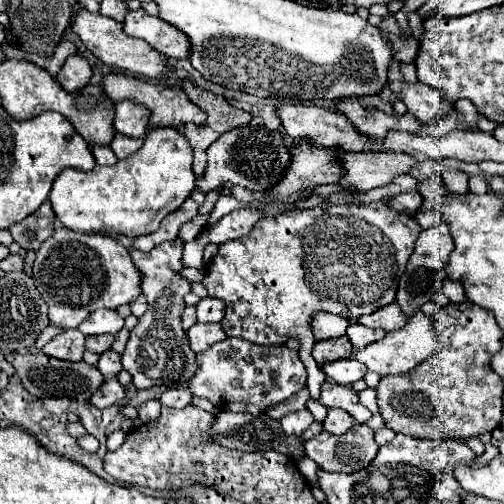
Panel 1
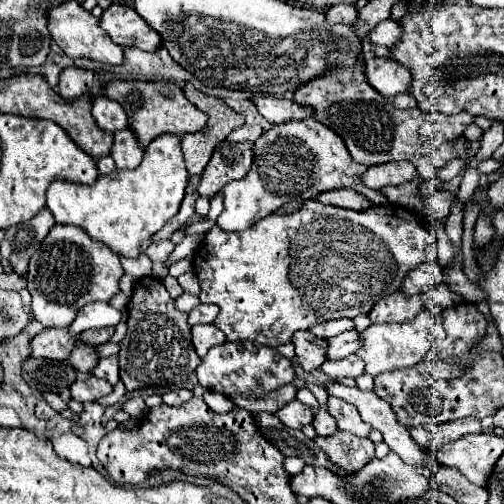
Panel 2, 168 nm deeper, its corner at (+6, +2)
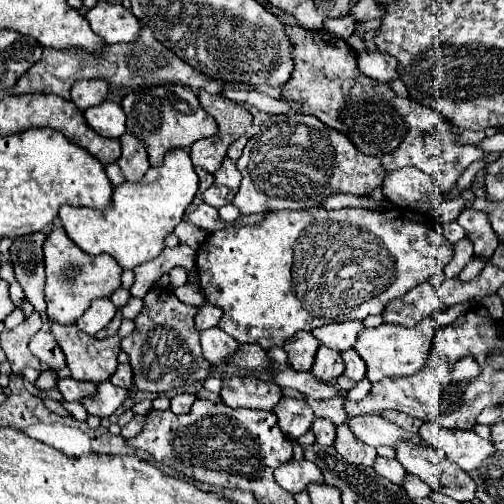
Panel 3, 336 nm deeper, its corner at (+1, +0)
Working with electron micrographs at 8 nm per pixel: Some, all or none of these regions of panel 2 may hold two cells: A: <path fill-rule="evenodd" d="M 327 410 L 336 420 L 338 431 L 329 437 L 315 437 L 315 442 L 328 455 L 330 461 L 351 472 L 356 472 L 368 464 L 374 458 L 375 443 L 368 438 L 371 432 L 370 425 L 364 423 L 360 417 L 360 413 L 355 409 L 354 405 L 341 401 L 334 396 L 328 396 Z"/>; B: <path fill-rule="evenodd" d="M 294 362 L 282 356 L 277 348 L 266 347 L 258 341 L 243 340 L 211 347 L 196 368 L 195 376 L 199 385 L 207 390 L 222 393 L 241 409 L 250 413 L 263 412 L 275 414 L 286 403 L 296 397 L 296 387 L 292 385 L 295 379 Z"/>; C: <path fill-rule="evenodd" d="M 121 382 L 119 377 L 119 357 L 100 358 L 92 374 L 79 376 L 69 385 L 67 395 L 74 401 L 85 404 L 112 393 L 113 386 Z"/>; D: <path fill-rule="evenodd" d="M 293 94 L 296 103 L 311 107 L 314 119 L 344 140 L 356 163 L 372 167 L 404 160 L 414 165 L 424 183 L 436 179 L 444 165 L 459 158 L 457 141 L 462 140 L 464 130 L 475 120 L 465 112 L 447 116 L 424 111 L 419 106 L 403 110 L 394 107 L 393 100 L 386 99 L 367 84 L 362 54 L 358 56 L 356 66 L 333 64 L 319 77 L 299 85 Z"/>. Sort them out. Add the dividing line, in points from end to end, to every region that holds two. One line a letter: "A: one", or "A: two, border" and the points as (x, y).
A: two, border (339, 430), (346, 430), (367, 438)
B: two, border (291, 384), (281, 384), (274, 390), (258, 396), (233, 394), (229, 397)
C: two, border (90, 374), (104, 379), (112, 386)
D: one

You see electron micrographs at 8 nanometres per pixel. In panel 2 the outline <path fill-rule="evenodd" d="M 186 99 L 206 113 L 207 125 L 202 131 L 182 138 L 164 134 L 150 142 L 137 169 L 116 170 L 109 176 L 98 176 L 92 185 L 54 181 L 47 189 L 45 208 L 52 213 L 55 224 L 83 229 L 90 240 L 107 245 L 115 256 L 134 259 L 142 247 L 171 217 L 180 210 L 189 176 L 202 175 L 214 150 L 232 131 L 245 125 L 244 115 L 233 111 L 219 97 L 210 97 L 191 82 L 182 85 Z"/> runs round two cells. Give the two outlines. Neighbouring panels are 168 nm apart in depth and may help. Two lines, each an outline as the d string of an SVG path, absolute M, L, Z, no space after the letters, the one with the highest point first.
M185 82L182 85L186 99L190 101L193 105L206 113L208 117L207 125L202 131L197 133L188 133L181 138L181 149L185 159L186 170L189 176L202 175L206 169L206 164L210 161L214 150L218 148L220 143L225 142L226 137L232 131L238 129L242 125L245 125L244 115L233 111L231 107L228 106L219 97L210 97L210 95L205 95L202 91L196 89L196 87L191 82Z
M164 134L150 142L140 166L137 169L116 170L109 176L98 176L92 185L70 184L64 181L54 181L47 189L45 208L52 213L55 224L71 225L83 229L90 240L107 245L115 256L134 259L140 255L142 247L150 243L153 237L171 217L180 210L185 189L189 182L185 159L181 149L181 138Z

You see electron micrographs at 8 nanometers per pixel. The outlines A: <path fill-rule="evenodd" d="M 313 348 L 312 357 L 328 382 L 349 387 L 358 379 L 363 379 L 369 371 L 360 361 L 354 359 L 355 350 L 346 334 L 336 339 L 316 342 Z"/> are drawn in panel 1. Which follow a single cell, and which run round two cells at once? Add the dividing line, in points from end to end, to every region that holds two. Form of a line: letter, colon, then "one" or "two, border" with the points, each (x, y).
A: two, border (353, 356), (331, 360), (320, 366)

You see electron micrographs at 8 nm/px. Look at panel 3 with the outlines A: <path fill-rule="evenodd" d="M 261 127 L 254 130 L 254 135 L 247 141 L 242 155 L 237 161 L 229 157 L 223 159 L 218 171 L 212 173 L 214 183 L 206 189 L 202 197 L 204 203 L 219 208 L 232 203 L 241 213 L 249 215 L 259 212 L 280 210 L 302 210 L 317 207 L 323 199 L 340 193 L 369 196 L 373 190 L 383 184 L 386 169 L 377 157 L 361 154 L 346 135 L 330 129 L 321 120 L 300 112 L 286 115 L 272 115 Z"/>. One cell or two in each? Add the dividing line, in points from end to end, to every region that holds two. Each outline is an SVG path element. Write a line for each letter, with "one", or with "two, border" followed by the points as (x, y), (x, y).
A: two, border (236, 161), (236, 168), (241, 179), (232, 202)

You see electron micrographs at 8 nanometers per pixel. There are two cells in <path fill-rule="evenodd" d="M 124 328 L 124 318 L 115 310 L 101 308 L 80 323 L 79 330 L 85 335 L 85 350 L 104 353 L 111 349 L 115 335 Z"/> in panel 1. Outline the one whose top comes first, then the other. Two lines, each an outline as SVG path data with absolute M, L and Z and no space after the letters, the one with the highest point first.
M107 308L94 311L79 325L80 332L85 336L116 335L122 328L124 328L124 318L117 311Z
M112 334L85 336L85 350L100 355L104 351L111 349L114 341L115 335Z

